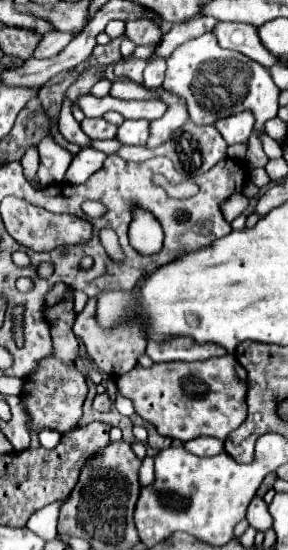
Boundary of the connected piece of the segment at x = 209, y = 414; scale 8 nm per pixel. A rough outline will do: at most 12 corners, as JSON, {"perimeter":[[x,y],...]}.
{"perimeter":[[232,354],[134,366],[122,396],[158,434],[226,440],[246,420]]}

